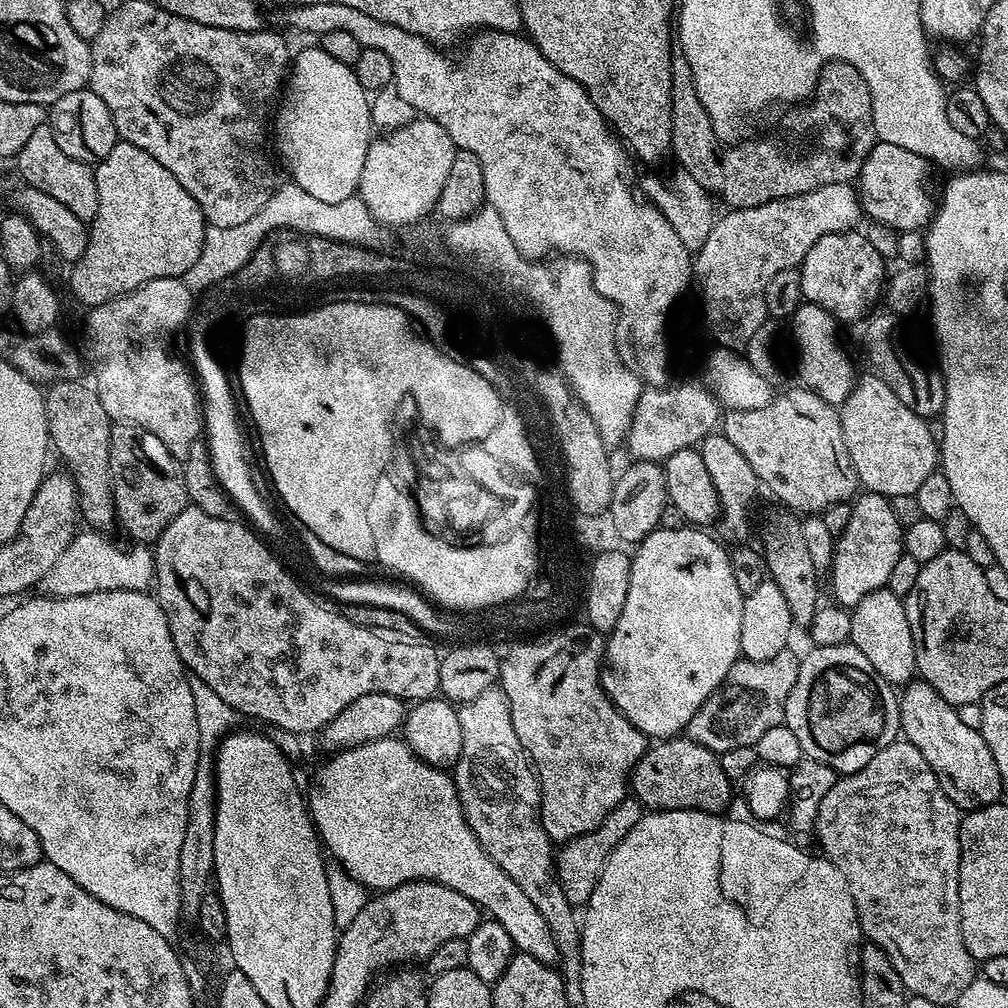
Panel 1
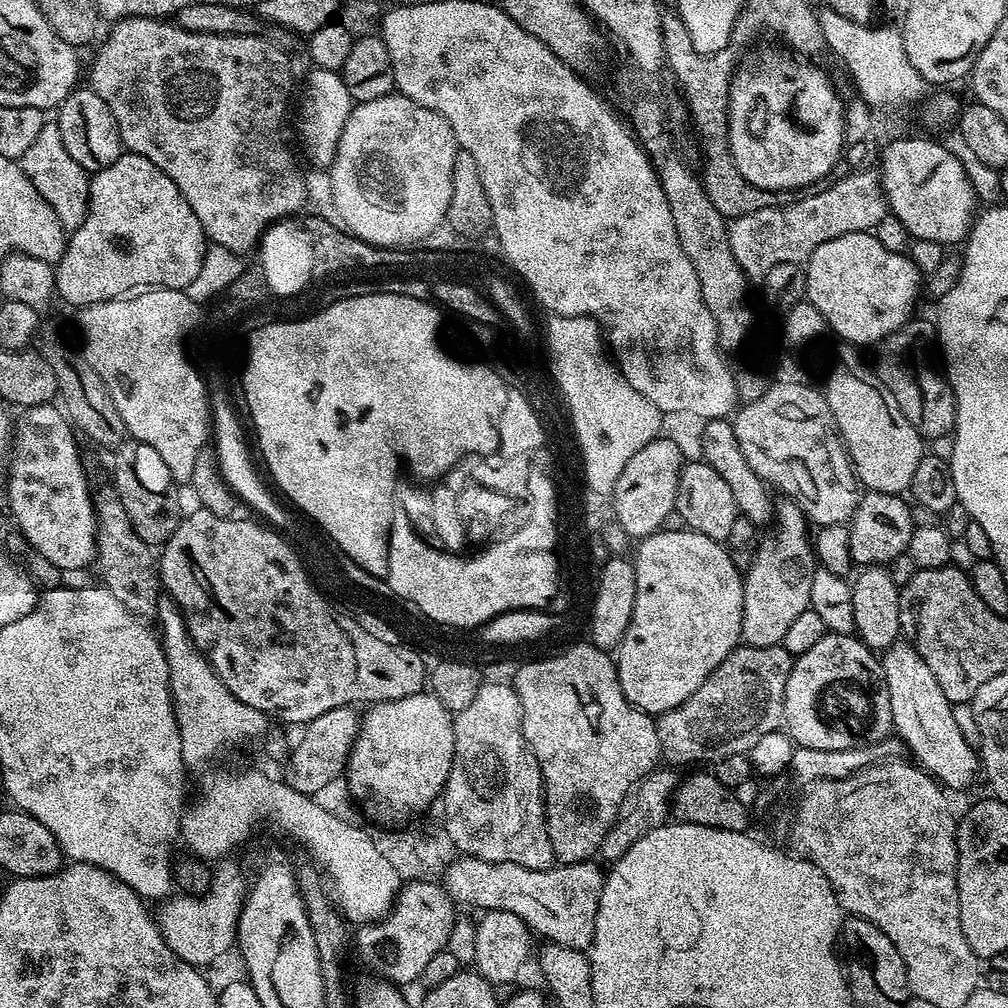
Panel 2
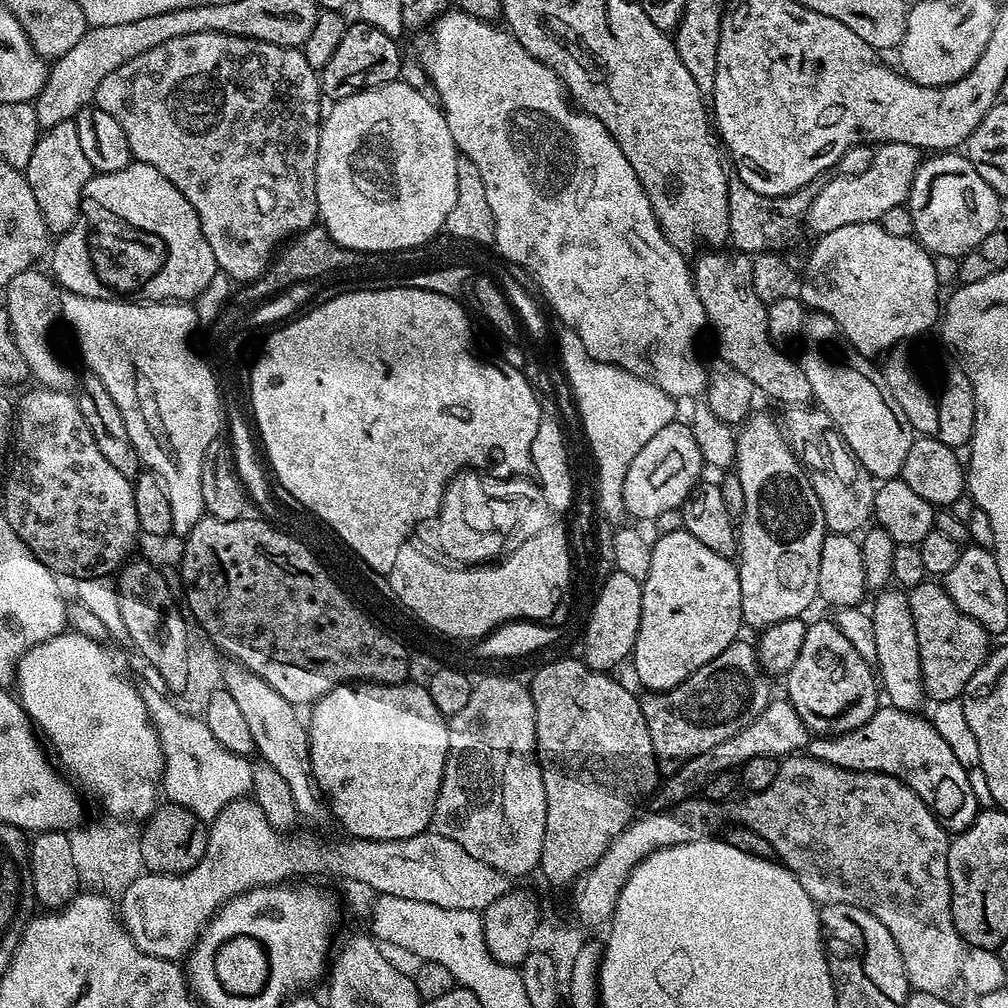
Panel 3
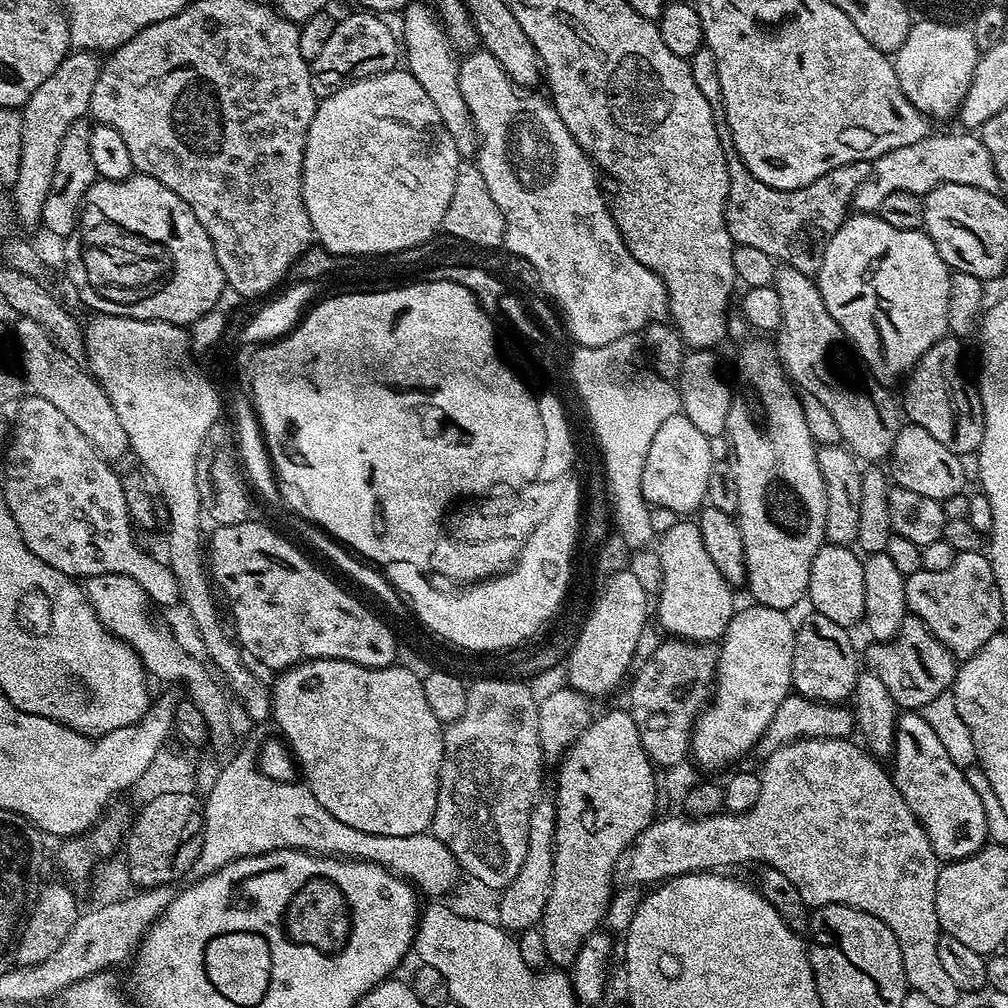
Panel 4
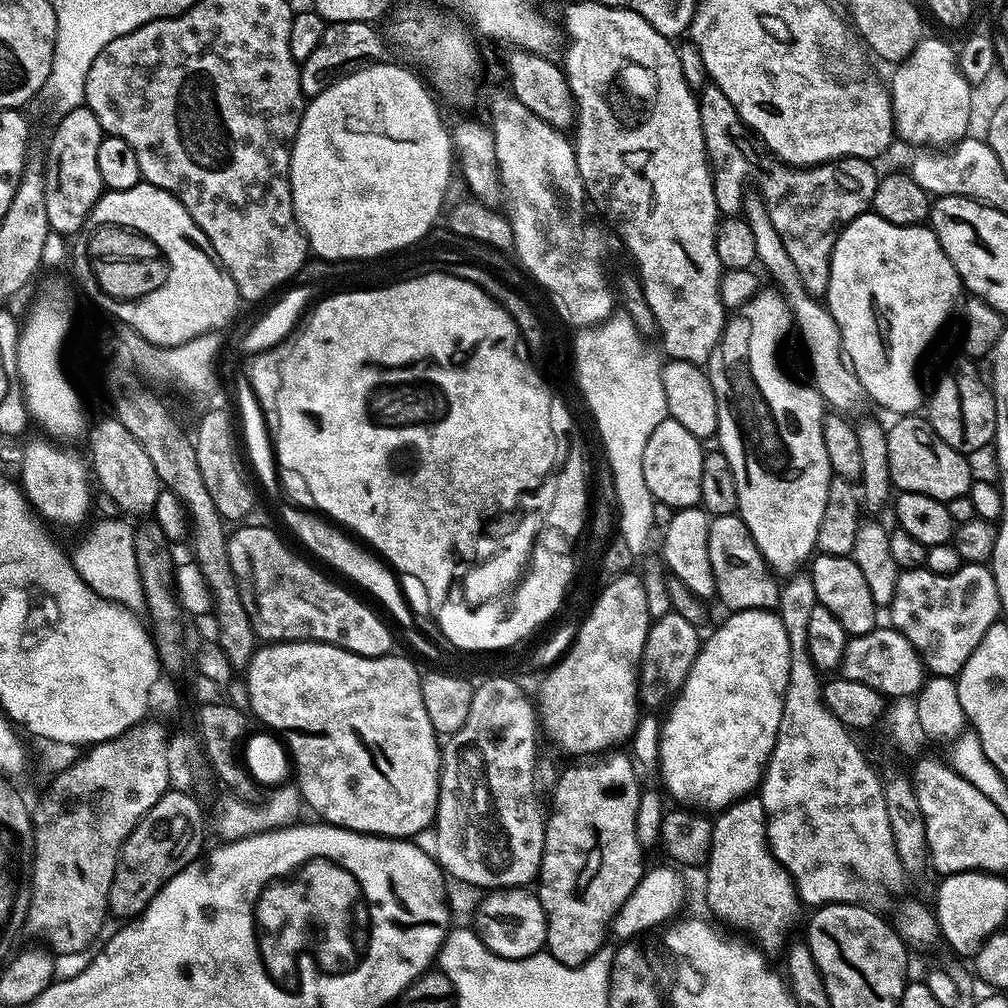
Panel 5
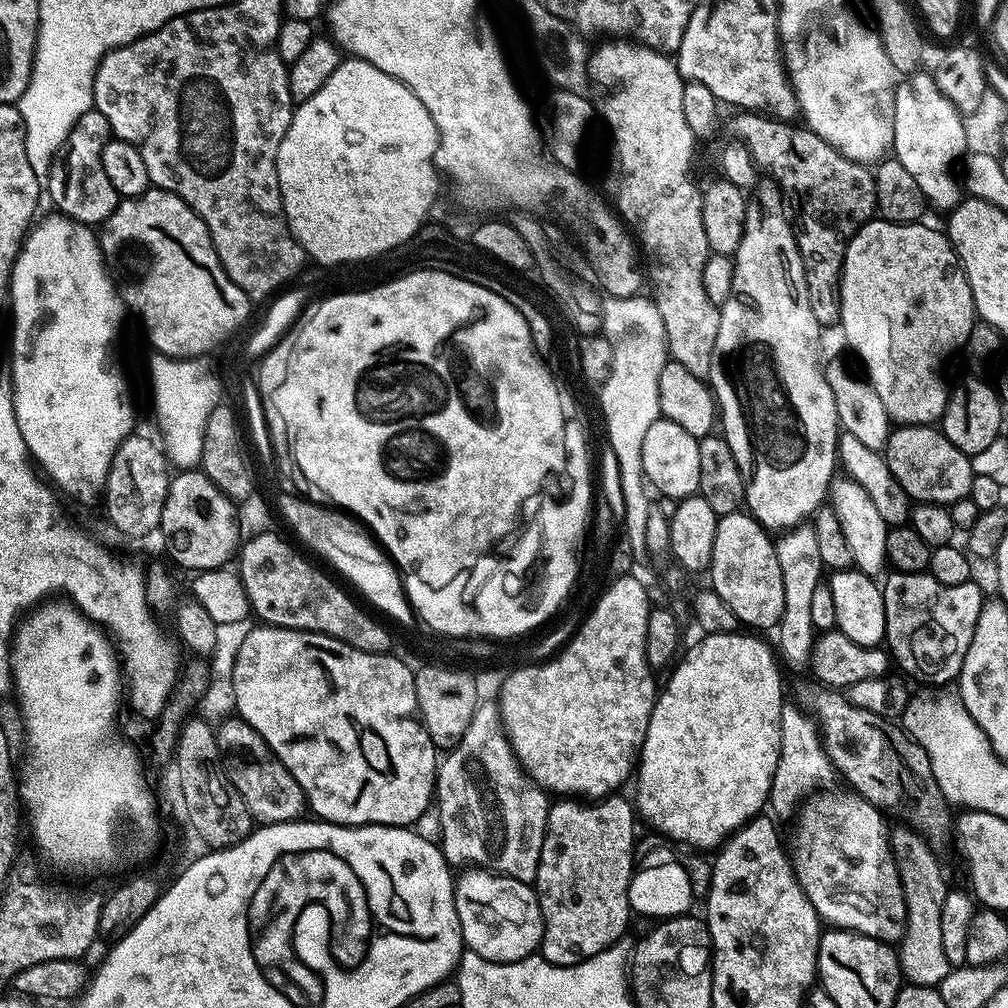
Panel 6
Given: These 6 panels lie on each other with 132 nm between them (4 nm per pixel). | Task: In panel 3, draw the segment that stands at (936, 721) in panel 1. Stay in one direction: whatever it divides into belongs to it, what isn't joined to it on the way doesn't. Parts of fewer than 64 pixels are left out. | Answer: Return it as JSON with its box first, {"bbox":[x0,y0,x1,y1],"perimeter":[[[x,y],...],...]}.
{"bbox":[870,590,926,713],"perimeter":[[[904,590],[892,591],[881,591],[877,595],[880,597],[870,605],[874,622],[874,643],[878,649],[874,668],[887,703],[903,712],[919,713],[924,700],[926,701],[926,693],[918,654],[918,634],[914,630],[914,614],[908,605],[909,593]]]}

